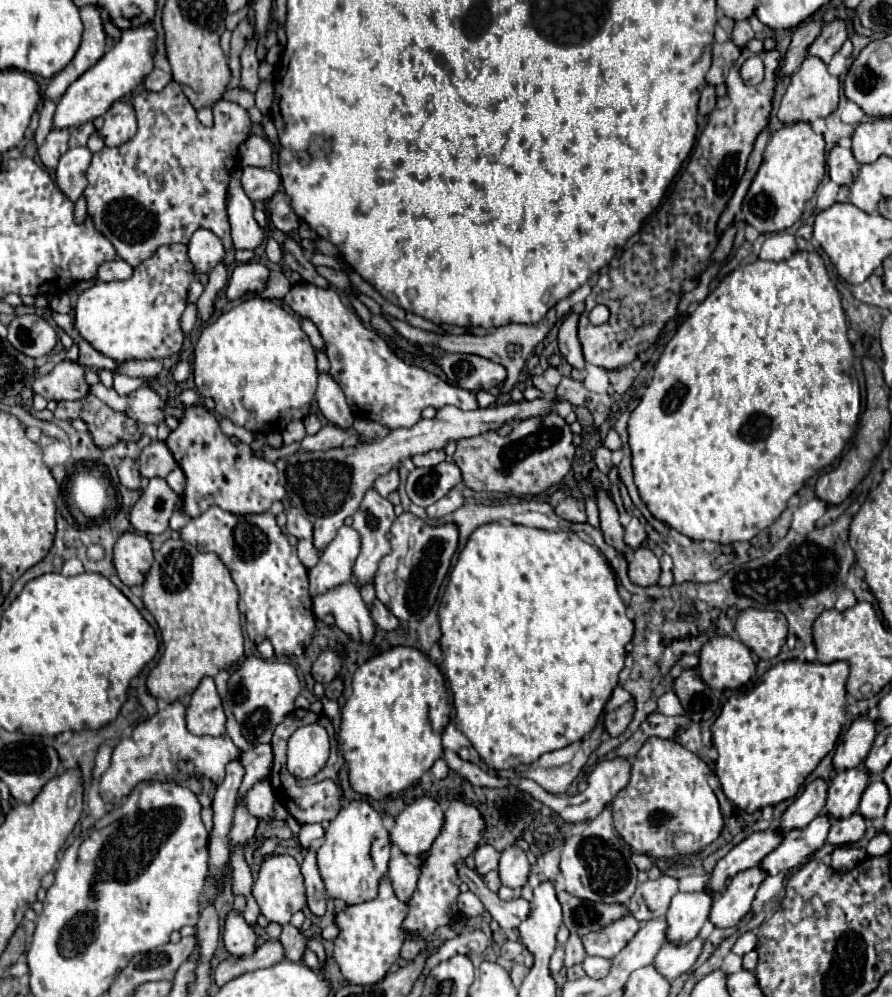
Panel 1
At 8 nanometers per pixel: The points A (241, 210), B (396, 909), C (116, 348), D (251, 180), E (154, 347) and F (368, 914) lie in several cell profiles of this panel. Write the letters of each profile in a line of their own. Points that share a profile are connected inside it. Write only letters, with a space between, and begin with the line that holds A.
A
B F
C E
D

